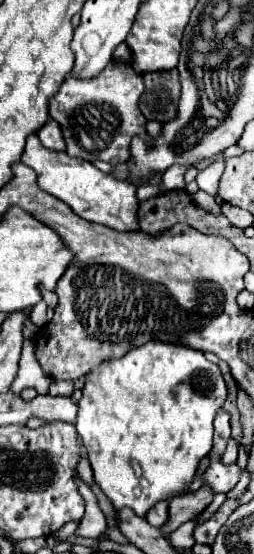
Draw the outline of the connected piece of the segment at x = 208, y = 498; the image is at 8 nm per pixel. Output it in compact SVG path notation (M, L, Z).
M202 486L196 492L188 492L184 496L176 496L170 500L170 518L168 518L168 526L162 526L162 532L168 536L170 532L174 532L180 524L192 520L194 516L198 516L214 498L212 488Z

